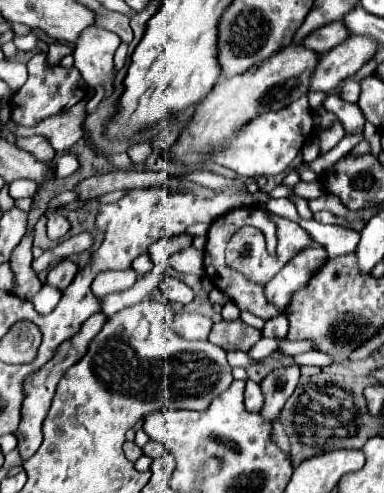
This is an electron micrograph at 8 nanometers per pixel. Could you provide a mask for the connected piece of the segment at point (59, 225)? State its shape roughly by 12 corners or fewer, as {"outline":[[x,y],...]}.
{"outline":[[48,211],[48,237],[64,237],[70,231],[66,217]]}

